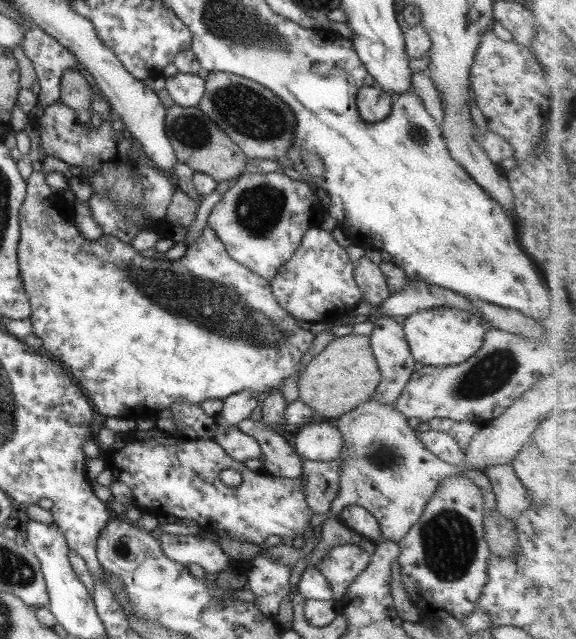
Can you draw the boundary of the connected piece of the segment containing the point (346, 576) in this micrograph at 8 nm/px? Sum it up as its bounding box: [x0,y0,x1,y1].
[316,543,371,601]

